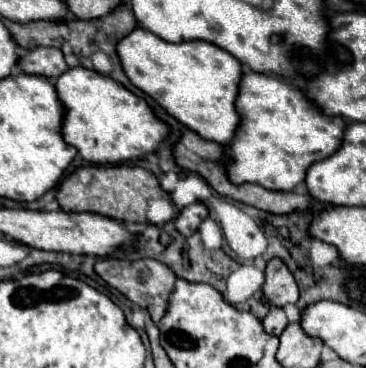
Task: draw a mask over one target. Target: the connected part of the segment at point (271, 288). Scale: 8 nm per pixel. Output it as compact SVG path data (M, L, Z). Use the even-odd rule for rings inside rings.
M273 258L267 262L263 292L265 292L265 298L269 300L269 304L273 304L273 306L295 304L299 300L297 282L283 260Z

